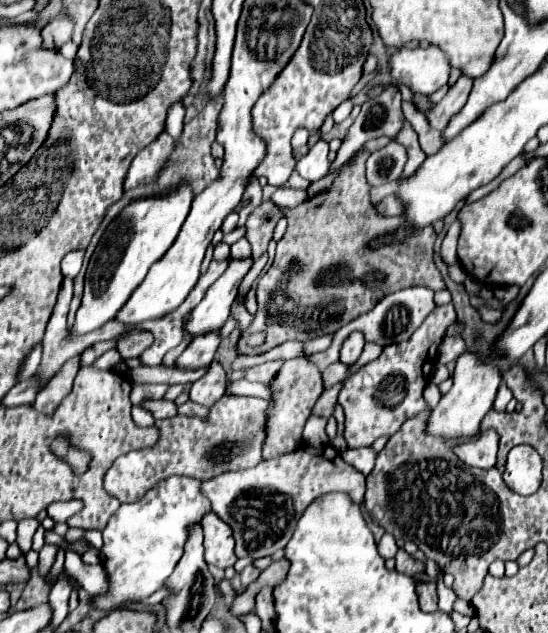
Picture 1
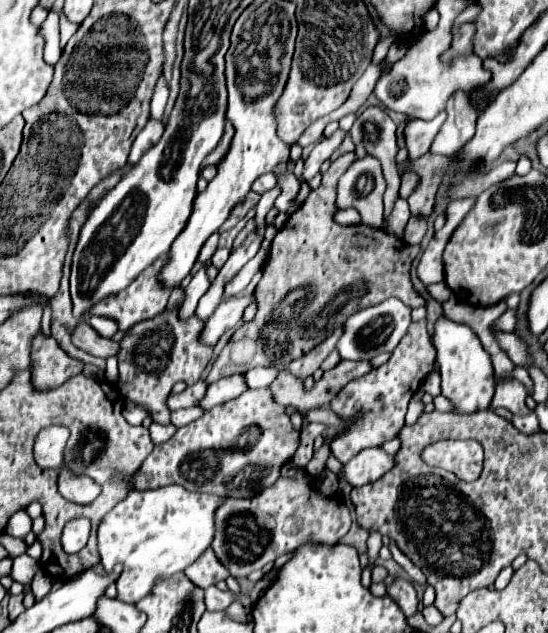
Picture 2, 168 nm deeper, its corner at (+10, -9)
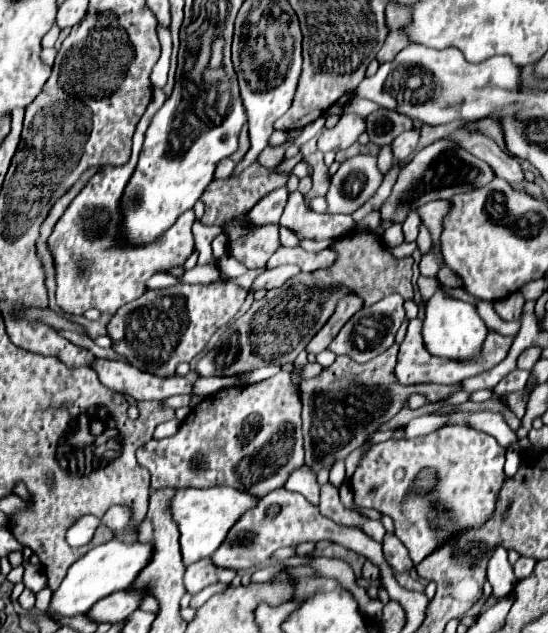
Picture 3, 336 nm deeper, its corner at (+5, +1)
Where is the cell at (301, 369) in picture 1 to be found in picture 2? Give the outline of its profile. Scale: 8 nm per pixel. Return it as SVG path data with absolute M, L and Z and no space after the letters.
M338 327L338 329L334 331L334 335L330 335L326 341L322 341L318 347L314 347L310 353L306 353L306 355L302 355L300 359L292 361L292 363L288 365L288 371L290 371L294 377L302 379L302 381L308 379L308 377L312 377L314 371L320 369L322 361L334 351L336 341L338 341L340 335L342 335L342 327Z

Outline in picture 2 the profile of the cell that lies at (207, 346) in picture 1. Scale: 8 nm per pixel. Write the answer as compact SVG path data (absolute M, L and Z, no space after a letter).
M252 295L224 299L220 303L220 307L214 311L214 315L208 319L208 323L204 325L204 331L200 333L198 343L214 347L218 343L218 339L224 335L224 331L228 331L228 329L232 329L232 327L236 327L240 323L242 311L250 303L254 303Z

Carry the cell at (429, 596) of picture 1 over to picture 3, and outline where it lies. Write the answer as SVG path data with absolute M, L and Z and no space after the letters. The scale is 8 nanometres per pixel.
M385 533L383 537L383 555L385 555L385 561L399 573L405 573L405 571L411 571L413 567L413 561L409 559L409 553L407 549L399 543L399 539L393 535L393 533Z

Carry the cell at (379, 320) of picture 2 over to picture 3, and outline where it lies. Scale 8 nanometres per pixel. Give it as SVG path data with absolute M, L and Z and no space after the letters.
M387 295L381 301L377 301L371 307L363 307L357 311L339 331L339 335L331 341L327 347L335 355L349 355L357 363L367 363L371 357L377 357L379 353L387 351L395 343L395 333L405 321L405 311L403 311L403 297L399 295Z

